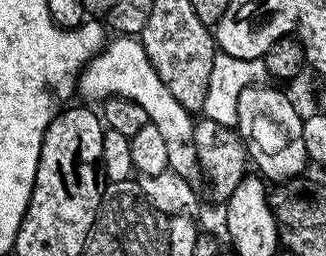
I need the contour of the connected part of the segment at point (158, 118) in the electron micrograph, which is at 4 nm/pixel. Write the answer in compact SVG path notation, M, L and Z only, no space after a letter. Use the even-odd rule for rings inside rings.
M133 36L114 37L115 41L108 43L103 51L90 60L79 74L77 81L77 92L81 97L91 100L96 96L99 102L108 100L111 96L119 96L122 100L132 100L137 102L137 106L141 106L145 110L147 120L153 126L157 126L157 130L161 130L161 135L165 137L165 142L169 146L169 169L181 176L181 178L195 182L200 179L201 173L197 167L195 159L195 125L192 113L185 110L185 106L181 106L181 102L177 102L177 98L173 98L173 94L169 94L169 90L165 87L165 82L161 82L161 78L157 78L157 70L153 70L153 66L149 62L149 58L145 54L142 43Z

